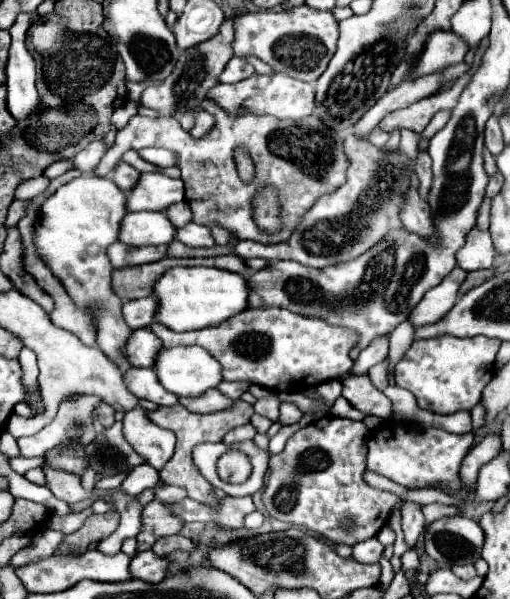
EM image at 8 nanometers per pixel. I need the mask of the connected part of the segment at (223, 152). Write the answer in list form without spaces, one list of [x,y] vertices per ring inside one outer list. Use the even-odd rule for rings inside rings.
[[[203,100],[203,110],[211,112],[217,118],[217,124],[209,134],[205,134],[199,140],[193,140],[189,132],[181,128],[181,124],[175,118],[145,118],[145,116],[133,116],[129,124],[117,132],[113,148],[109,148],[99,162],[99,168],[95,168],[93,174],[97,176],[107,176],[115,164],[121,160],[121,156],[127,150],[141,150],[147,146],[159,146],[159,148],[169,148],[177,152],[179,156],[179,170],[181,170],[181,180],[185,182],[185,198],[187,204],[191,206],[193,212],[193,222],[197,224],[217,224],[223,226],[225,230],[237,232],[239,240],[255,240],[263,244],[277,244],[283,240],[289,240],[291,232],[295,232],[295,226],[299,226],[299,220],[311,210],[311,204],[319,200],[319,196],[335,192],[335,188],[341,188],[341,184],[347,182],[347,156],[343,152],[343,138],[327,128],[323,120],[317,116],[307,116],[303,120],[275,120],[275,116],[249,116],[249,112],[241,112],[239,116],[231,116],[229,112],[223,112],[215,100]],[[235,146],[245,146],[251,154],[251,160],[255,164],[255,178],[251,182],[243,182],[237,174],[235,162],[233,162],[233,148]],[[263,184],[273,184],[279,190],[279,198],[283,204],[283,230],[279,234],[265,234],[259,230],[251,218],[251,198],[255,190]]]

